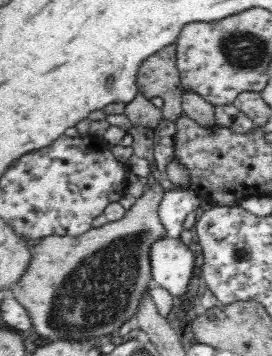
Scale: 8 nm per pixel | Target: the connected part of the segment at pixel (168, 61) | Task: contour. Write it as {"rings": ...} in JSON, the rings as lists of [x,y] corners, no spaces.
{"rings":[[[171,44],[153,54],[149,59],[141,64],[139,75],[137,78],[138,93],[145,98],[152,100],[155,97],[163,99],[164,105],[161,108],[162,117],[170,122],[177,122],[184,115],[182,110],[182,93],[184,91],[181,86],[180,74],[176,67],[176,45]]]}

